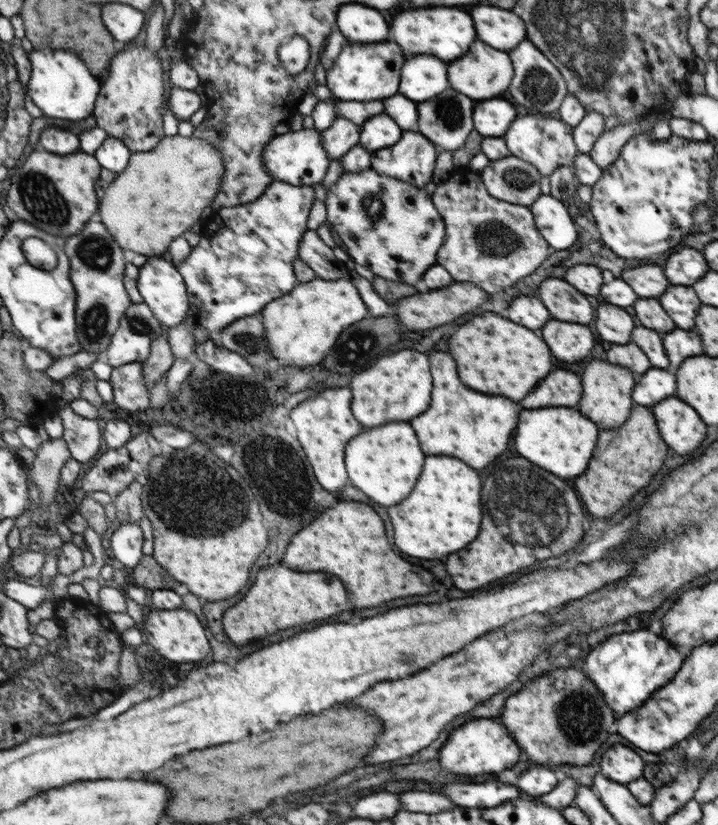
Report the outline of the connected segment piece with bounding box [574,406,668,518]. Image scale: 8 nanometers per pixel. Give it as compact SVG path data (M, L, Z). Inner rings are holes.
M634 406L628 422L616 430L602 430L588 470L576 478L576 490L586 510L598 518L618 512L640 488L648 486L660 470L668 454L668 446L658 434L656 420L646 406Z

